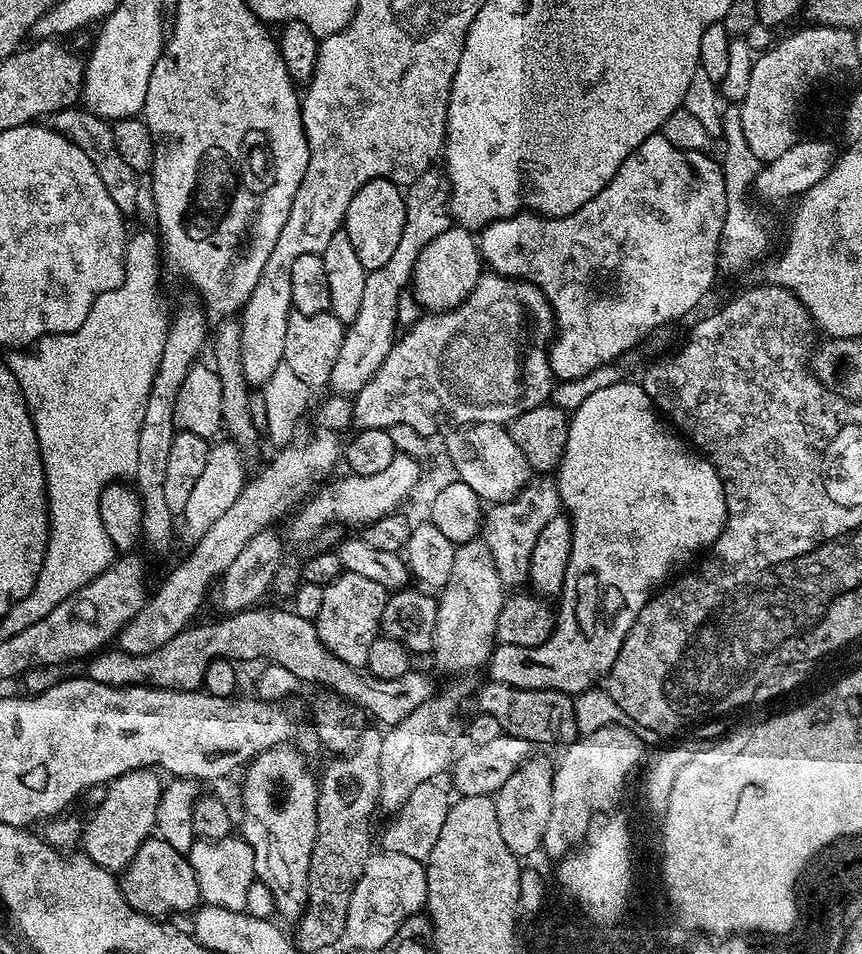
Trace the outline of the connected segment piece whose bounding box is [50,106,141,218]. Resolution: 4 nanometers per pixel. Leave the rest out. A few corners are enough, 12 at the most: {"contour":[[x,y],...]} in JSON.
{"contour":[[83,106],[52,113],[51,127],[90,158],[126,218],[141,177],[118,154],[112,124]]}

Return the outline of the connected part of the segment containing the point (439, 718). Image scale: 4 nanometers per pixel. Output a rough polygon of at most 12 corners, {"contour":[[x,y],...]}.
{"contour":[[452,684],[381,738],[379,807],[394,814],[462,740]]}

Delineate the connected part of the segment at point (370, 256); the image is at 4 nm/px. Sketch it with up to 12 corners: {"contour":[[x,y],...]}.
{"contour":[[366,182],[343,229],[367,273],[386,266],[402,238],[405,193]]}

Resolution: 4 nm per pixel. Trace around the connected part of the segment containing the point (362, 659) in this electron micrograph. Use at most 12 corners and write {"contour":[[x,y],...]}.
{"contour":[[347,571],[323,585],[318,638],[367,665],[389,593]]}

